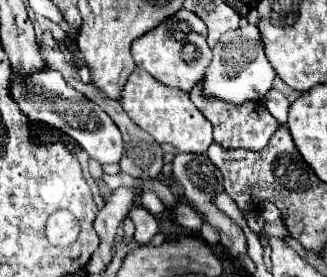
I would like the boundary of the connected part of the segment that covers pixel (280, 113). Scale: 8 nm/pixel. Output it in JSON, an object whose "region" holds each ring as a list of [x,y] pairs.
{"region":[[[276,89],[268,91],[266,97],[264,97],[264,107],[268,109],[268,113],[270,113],[278,123],[286,123],[290,103],[286,101],[286,97],[284,97],[280,91],[276,91]]]}

